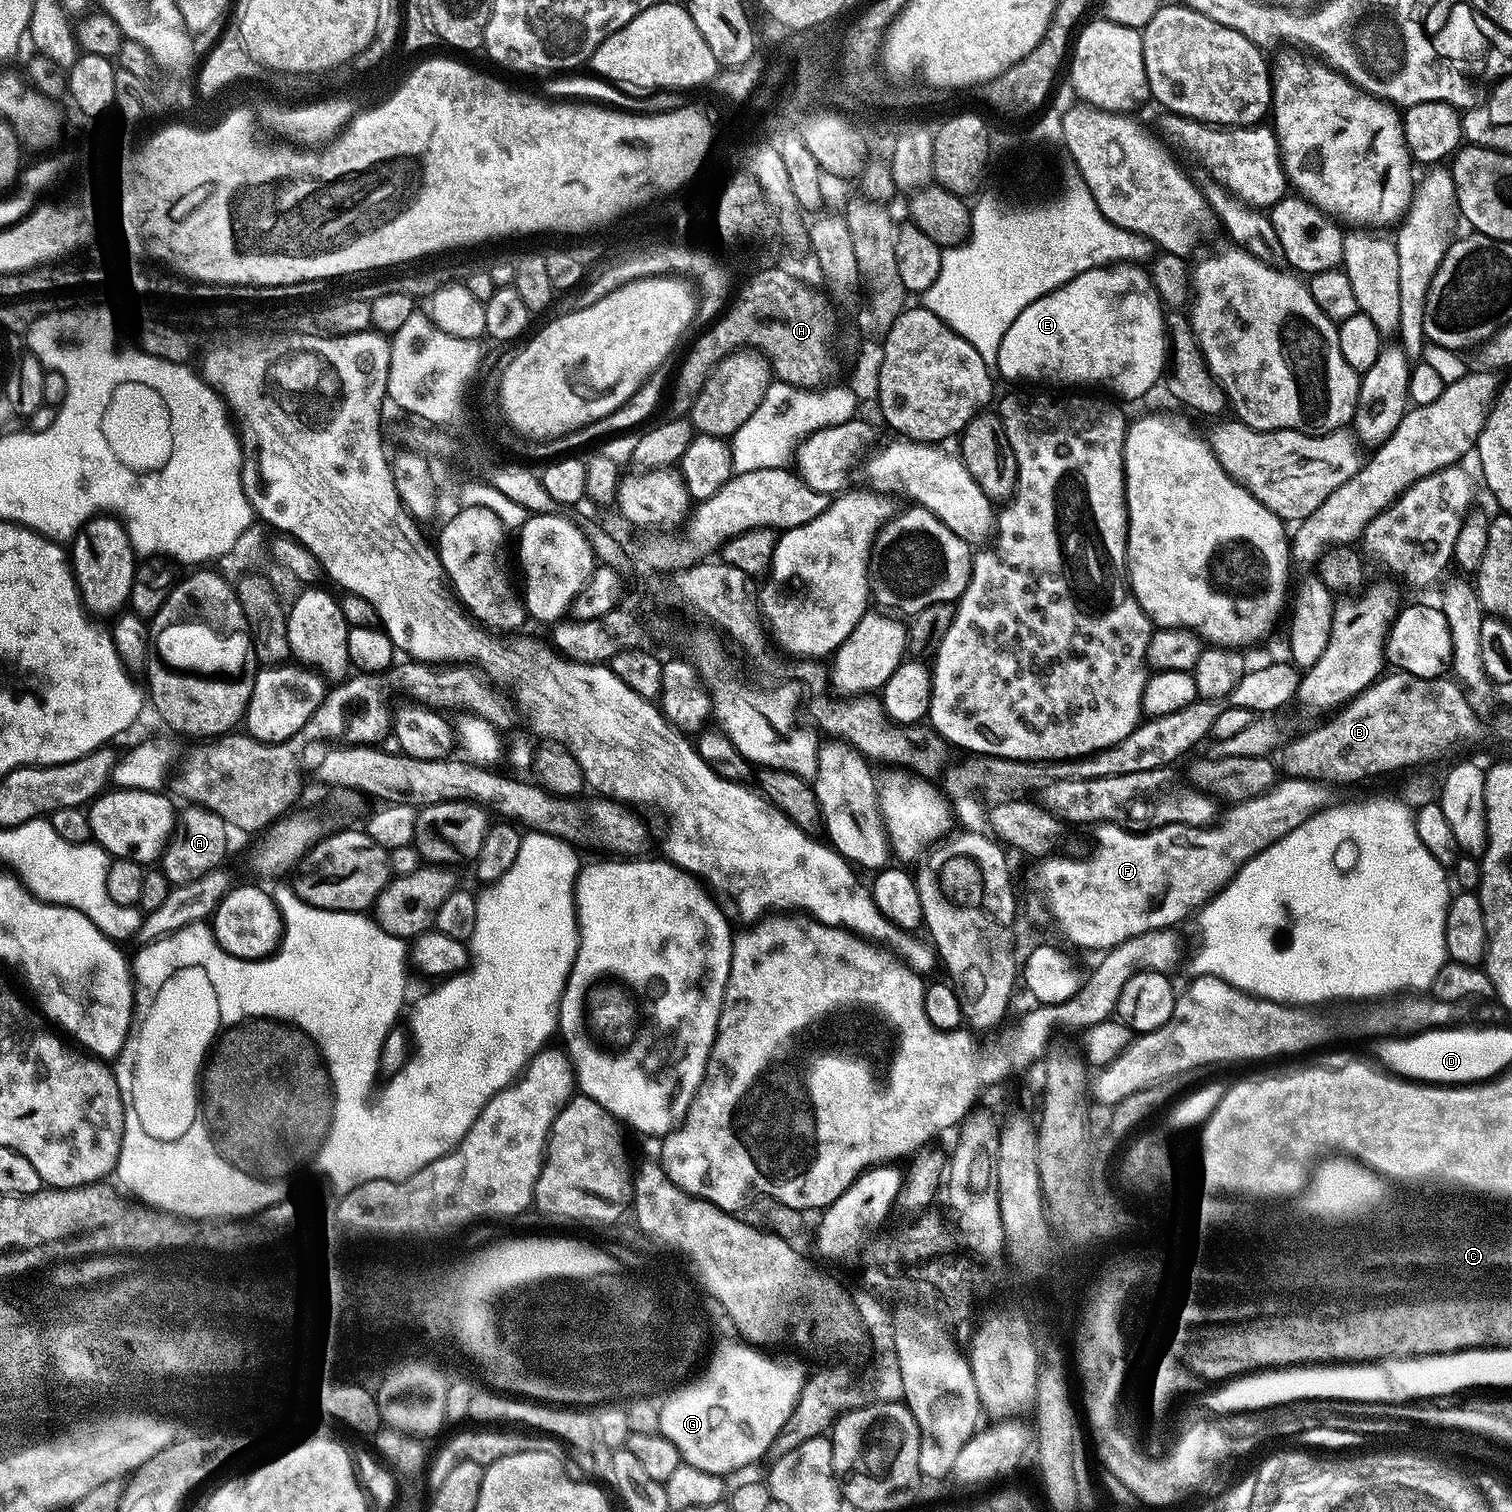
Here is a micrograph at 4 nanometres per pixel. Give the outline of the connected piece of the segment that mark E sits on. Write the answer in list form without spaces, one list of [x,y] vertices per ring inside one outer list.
[[[1120,262],[1115,266],[1092,268],[1075,276],[1070,282],[1066,282],[1061,288],[1055,288],[1053,292],[1047,292],[1042,298],[1030,302],[1018,318],[1006,330],[1002,338],[1002,346],[998,346],[998,362],[995,371],[1000,372],[1008,380],[1033,380],[1036,384],[1097,384],[1100,388],[1109,388],[1128,400],[1136,400],[1144,396],[1156,384],[1156,379],[1163,377],[1166,372],[1166,312],[1162,307],[1162,301],[1156,295],[1156,289],[1152,286],[1152,277],[1147,271],[1144,272],[1132,262]]]

